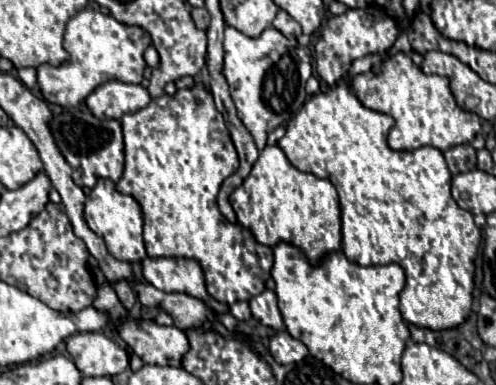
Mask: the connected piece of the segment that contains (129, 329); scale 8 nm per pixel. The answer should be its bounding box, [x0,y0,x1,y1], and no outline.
[119,320,189,368]

